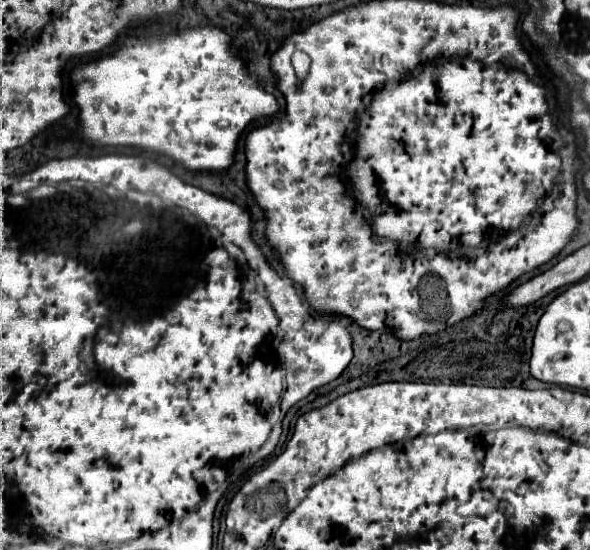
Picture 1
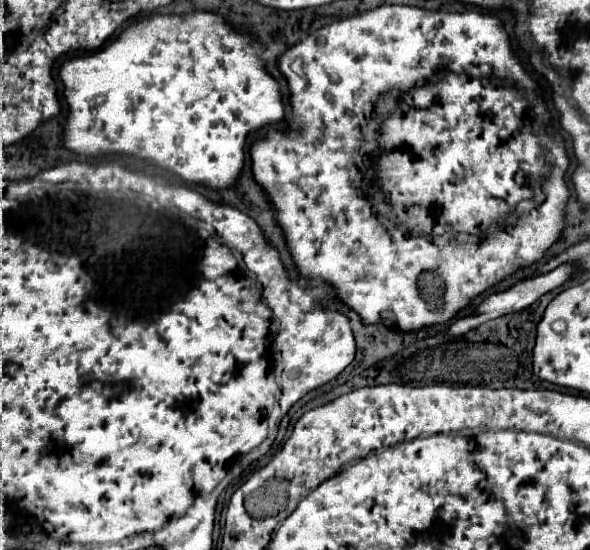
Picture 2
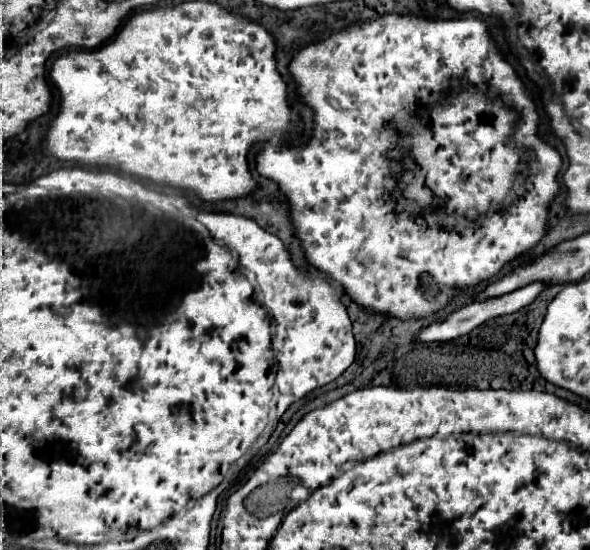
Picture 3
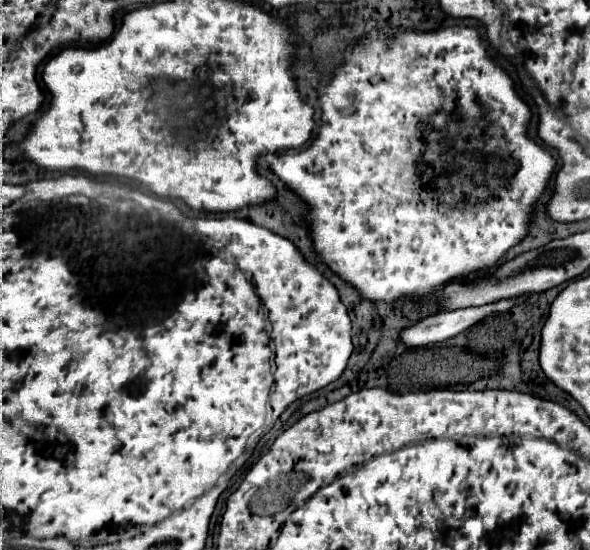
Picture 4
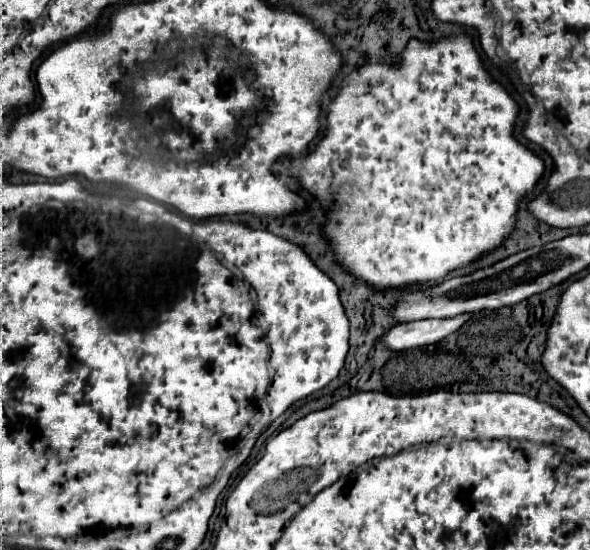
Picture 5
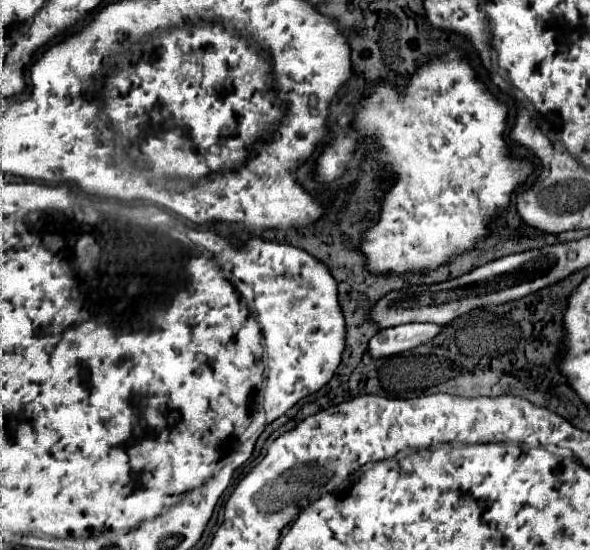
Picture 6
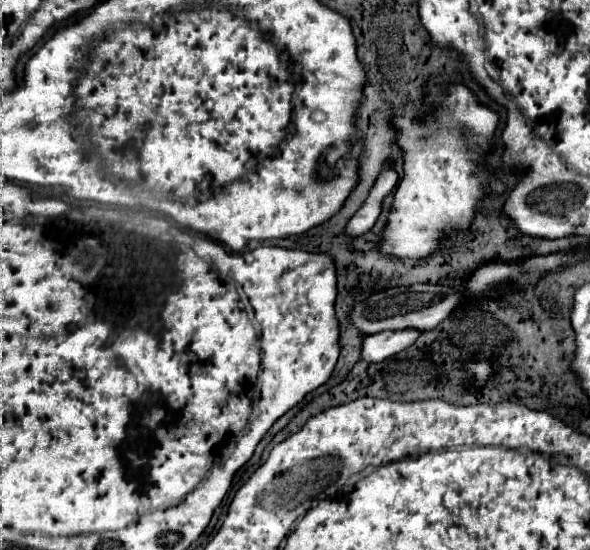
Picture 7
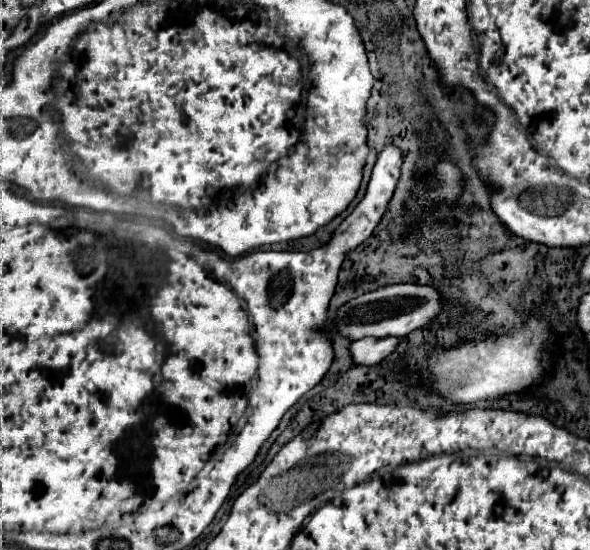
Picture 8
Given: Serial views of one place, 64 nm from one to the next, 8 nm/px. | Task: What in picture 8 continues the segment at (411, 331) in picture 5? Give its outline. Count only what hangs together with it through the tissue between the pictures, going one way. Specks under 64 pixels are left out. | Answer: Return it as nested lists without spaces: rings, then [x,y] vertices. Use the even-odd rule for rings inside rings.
[[[386,336],[386,338],[362,338],[352,342],[350,350],[352,350],[352,358],[356,364],[378,364],[382,362],[390,352],[396,350],[396,346],[402,342],[402,338],[394,338],[394,336]]]

